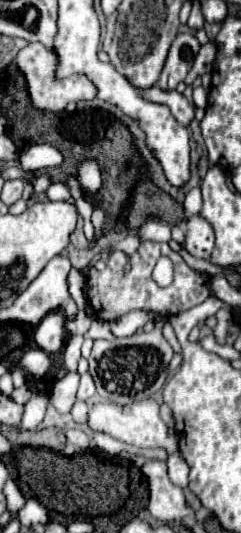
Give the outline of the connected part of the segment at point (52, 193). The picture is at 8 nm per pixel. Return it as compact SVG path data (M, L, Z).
M53 183L46 191L47 197L51 201L67 201L75 203L75 200L71 196L67 186L63 183Z

